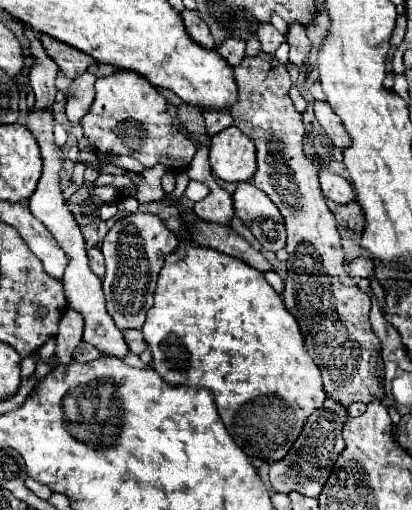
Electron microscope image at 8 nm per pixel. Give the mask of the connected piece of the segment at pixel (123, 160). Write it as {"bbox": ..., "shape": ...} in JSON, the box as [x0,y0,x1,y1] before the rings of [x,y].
{"bbox":[110,155,146,173],"shape":[[[112,155],[110,163],[122,167],[122,169],[128,169],[128,171],[136,171],[136,173],[142,173],[142,171],[146,169],[140,161],[136,161],[136,159],[130,157],[130,155]]]}

